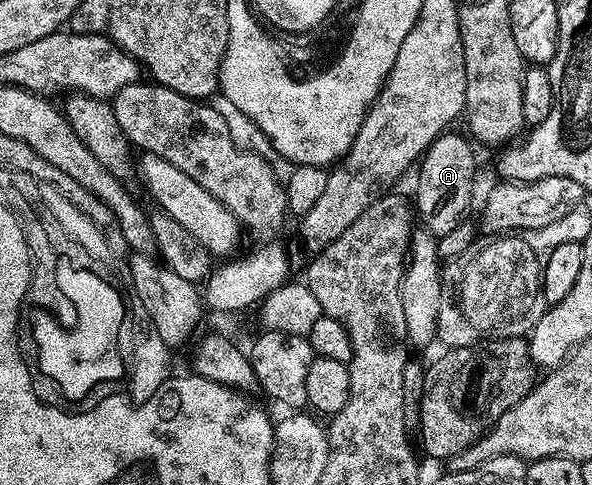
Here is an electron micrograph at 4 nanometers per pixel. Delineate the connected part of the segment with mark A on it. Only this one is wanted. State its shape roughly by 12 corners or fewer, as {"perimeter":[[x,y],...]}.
{"perimeter":[[440,134],[421,155],[415,210],[434,236],[473,202],[474,143]]}

